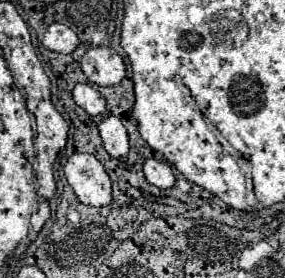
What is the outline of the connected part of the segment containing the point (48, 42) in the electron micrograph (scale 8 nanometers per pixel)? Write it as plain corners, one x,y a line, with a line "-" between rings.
52,23
42,37
42,45
56,53
72,53
78,47
78,37
66,25

